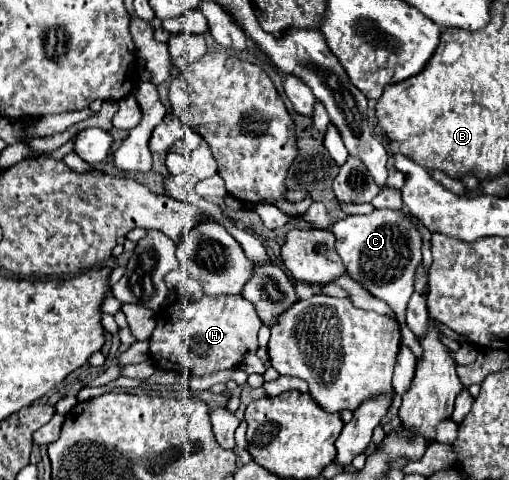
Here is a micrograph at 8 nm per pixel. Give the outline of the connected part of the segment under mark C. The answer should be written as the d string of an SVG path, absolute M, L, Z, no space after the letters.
M373 210L363 216L345 216L333 226L337 236L337 252L347 266L347 274L357 280L367 292L387 302L397 314L399 324L405 324L405 308L413 292L415 270L421 264L423 238L411 218L403 210Z

